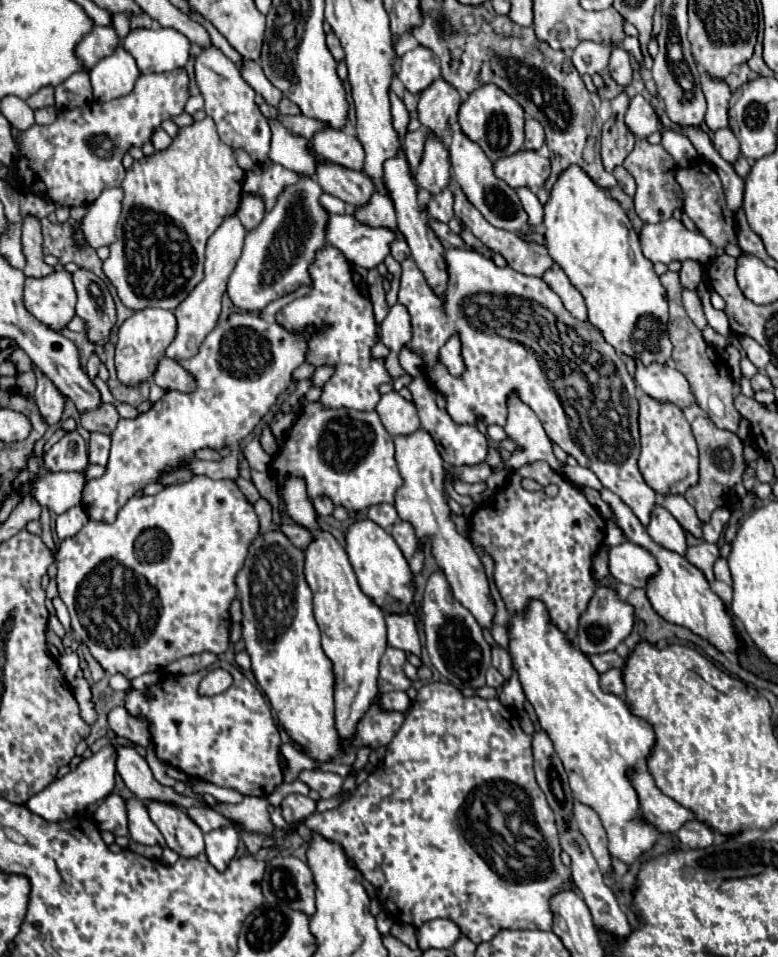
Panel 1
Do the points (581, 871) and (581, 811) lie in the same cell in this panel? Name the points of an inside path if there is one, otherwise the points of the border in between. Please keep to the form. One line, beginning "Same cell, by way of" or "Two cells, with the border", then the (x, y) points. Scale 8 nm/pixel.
Two cells, with the border (571, 822), (585, 836), (603, 875)

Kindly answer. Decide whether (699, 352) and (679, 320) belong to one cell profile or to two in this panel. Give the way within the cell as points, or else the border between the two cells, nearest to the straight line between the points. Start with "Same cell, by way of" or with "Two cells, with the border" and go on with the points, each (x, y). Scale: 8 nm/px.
Same cell, by way of (696, 334)

